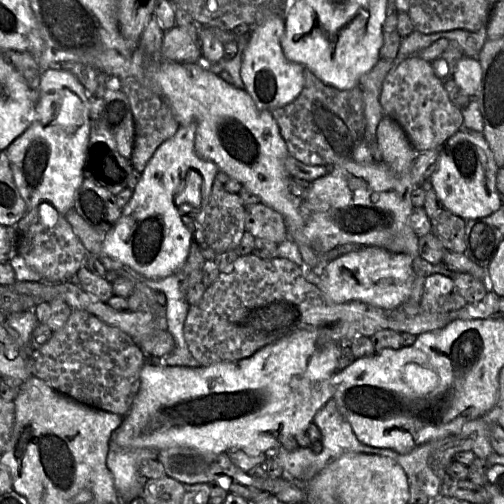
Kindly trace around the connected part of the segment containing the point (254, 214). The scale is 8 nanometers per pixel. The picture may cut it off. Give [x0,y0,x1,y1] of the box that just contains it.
[245,202,289,245]

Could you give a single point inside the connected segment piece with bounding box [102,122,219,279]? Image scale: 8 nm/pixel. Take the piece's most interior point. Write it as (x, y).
(153, 236)

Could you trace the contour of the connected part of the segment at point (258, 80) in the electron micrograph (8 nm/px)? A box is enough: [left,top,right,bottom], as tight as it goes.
[241,16,304,112]

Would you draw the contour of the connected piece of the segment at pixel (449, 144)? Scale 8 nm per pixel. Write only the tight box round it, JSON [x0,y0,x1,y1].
[430,128,503,220]

